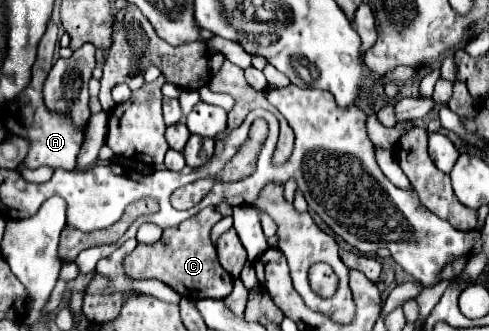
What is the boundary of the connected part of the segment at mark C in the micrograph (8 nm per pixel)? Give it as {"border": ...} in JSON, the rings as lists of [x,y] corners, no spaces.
{"border":[[[204,208],[194,218],[166,228],[156,244],[138,244],[122,262],[124,272],[132,280],[156,278],[174,288],[184,298],[226,298],[230,292],[230,274],[220,266],[216,248],[210,242],[210,228],[222,218],[216,208]]]}

